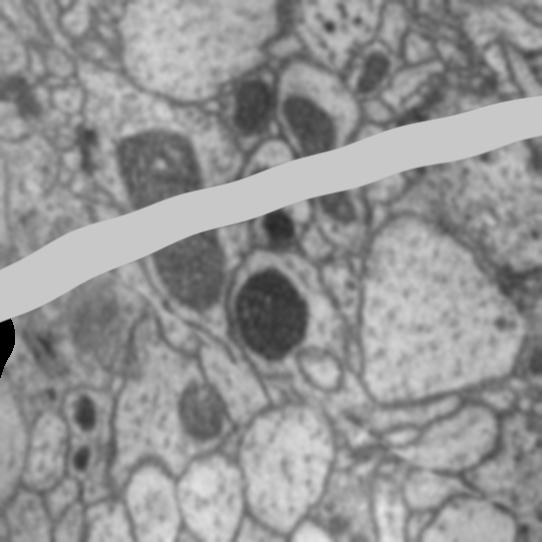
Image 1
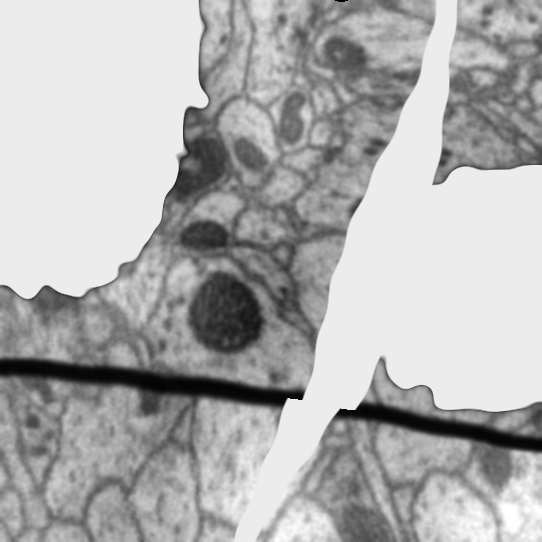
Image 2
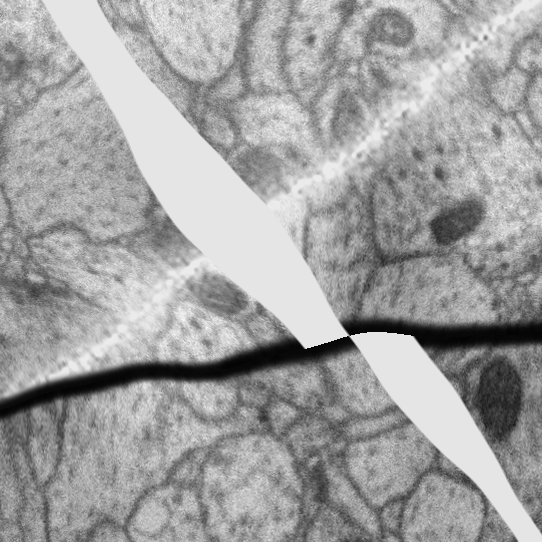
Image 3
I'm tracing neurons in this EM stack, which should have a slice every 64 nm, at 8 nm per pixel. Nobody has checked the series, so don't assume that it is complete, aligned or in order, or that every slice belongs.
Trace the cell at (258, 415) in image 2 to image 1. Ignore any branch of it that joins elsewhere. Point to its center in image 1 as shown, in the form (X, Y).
(286, 460)

